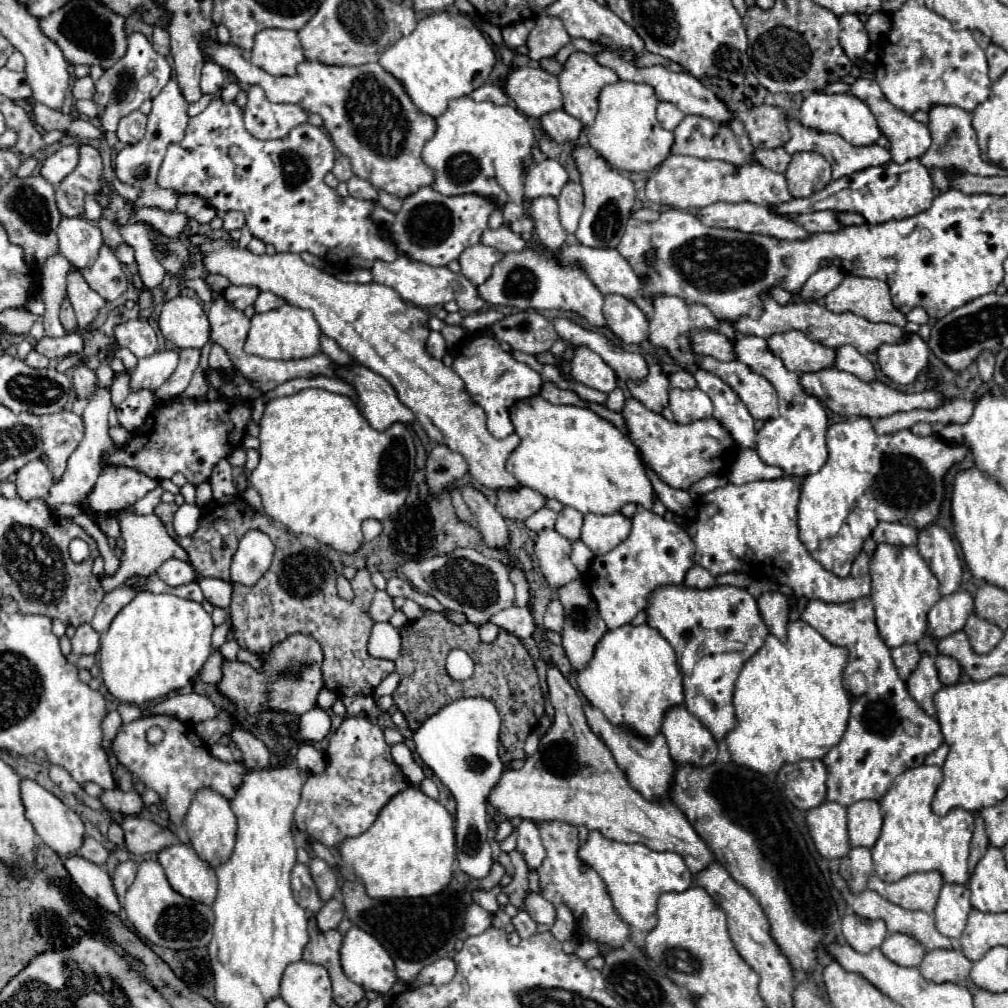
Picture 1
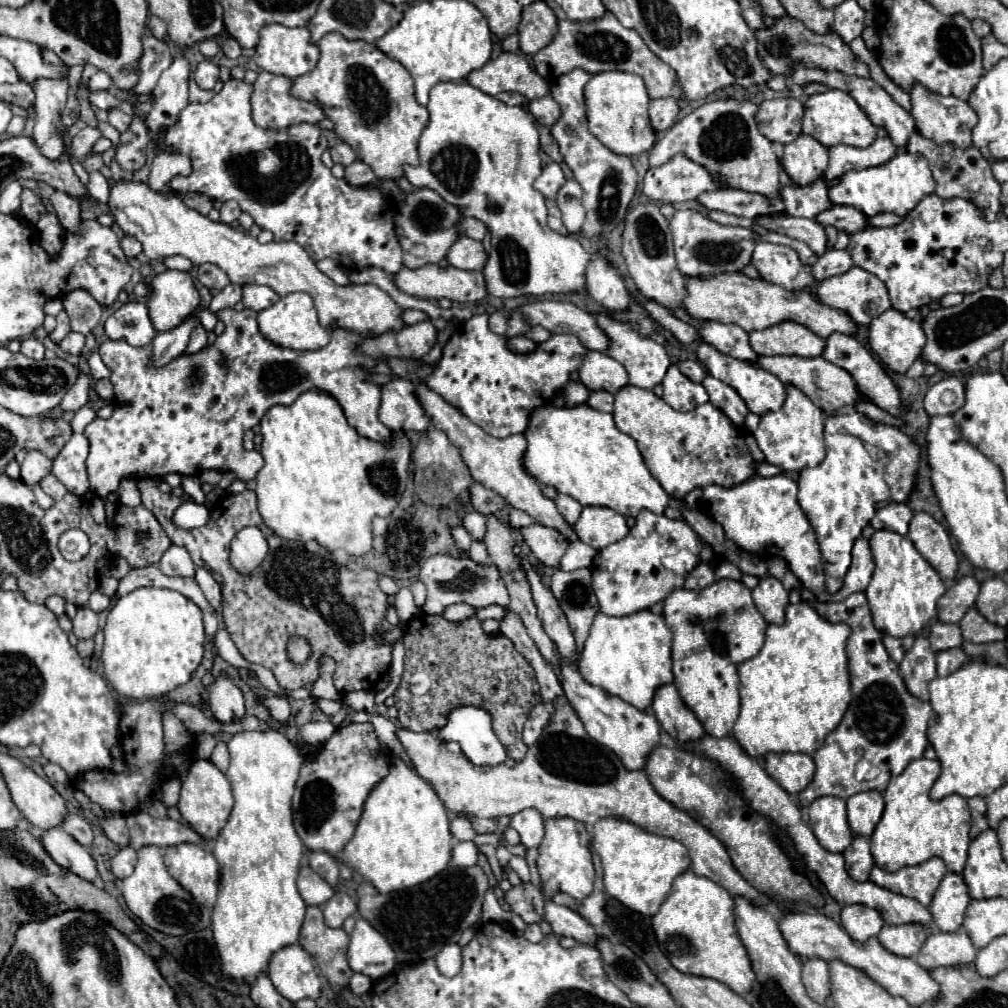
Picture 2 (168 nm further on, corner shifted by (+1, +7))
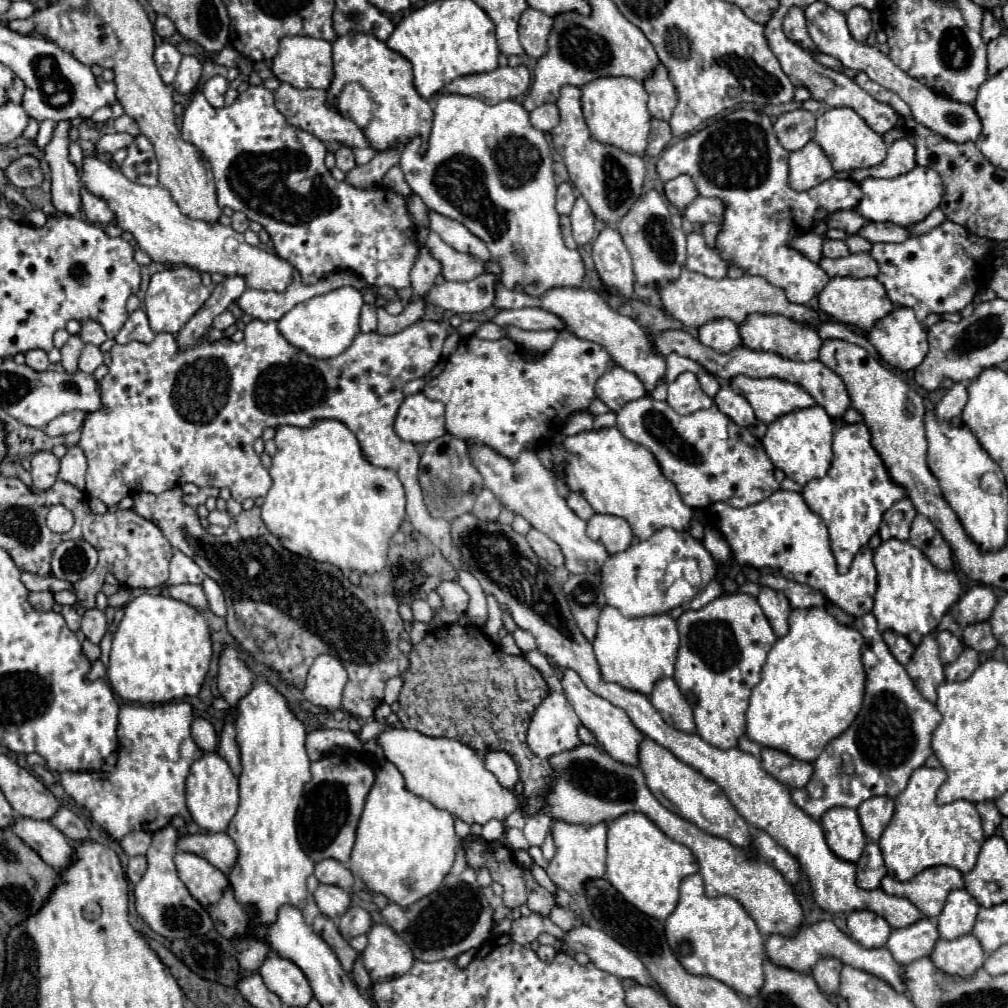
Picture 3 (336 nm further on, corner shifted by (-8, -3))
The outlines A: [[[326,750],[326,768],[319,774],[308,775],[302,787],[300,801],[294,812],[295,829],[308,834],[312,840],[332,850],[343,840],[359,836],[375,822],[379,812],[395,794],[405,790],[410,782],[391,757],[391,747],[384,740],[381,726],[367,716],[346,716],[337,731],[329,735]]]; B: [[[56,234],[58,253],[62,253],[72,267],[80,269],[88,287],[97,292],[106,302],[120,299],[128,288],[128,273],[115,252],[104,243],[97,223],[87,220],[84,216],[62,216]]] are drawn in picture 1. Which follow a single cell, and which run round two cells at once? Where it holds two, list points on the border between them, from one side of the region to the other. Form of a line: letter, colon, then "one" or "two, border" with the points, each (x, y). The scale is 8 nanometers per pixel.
A: one
B: two, border (104, 243), (98, 250), (93, 263), (79, 268)

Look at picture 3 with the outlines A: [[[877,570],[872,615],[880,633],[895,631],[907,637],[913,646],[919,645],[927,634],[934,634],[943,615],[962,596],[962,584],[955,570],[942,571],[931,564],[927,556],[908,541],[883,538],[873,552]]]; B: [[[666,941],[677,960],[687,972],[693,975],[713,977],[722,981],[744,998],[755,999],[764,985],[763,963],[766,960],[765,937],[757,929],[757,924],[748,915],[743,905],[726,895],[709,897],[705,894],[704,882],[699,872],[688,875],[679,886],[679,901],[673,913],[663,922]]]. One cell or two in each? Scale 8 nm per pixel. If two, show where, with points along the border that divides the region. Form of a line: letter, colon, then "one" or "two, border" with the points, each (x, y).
A: one
B: one

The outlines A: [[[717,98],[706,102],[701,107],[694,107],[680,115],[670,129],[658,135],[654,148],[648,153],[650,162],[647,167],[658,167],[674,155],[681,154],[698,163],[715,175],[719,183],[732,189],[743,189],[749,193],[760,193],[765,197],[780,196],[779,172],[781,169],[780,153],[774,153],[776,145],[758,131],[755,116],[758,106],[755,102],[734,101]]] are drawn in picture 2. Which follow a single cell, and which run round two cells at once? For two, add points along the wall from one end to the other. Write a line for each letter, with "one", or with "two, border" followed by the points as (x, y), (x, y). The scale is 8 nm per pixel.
A: one

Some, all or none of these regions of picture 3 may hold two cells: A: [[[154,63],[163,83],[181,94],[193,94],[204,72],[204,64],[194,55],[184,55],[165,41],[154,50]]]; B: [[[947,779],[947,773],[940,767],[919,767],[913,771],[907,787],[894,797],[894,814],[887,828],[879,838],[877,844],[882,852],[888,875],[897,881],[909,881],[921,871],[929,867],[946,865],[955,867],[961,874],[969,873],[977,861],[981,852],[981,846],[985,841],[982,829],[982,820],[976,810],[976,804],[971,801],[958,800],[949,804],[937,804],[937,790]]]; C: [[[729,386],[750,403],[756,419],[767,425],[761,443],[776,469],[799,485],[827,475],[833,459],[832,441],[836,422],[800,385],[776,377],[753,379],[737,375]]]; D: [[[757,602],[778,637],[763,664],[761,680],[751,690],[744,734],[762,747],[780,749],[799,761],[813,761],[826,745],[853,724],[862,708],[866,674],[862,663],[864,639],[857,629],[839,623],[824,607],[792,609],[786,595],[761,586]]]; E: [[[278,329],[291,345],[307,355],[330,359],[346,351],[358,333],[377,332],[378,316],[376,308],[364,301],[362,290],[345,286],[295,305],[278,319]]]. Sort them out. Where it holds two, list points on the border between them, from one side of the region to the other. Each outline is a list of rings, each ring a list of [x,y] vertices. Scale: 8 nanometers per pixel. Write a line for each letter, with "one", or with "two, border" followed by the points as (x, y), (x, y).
A: two, border (182, 56), (176, 71), (172, 85)
B: one
C: two, border (815, 404), (781, 414), (767, 426)
D: two, border (792, 609), (787, 622), (788, 630), (778, 638)
E: two, border (366, 304), (360, 310), (360, 332)

